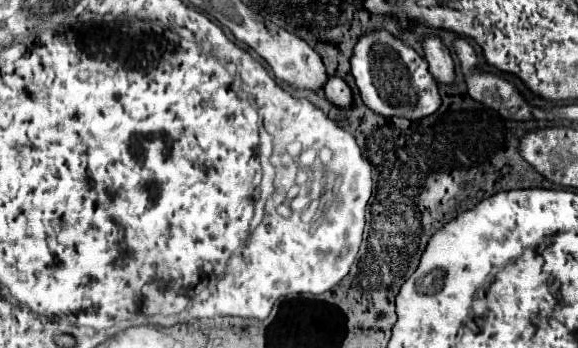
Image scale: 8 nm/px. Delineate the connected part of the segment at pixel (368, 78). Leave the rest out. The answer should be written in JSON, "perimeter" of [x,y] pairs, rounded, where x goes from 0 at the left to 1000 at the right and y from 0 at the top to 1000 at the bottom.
{"perimeter":[[[635,86],[621,103],[604,178],[631,305],[659,333],[721,345],[749,328],[763,299],[753,224],[739,201],[739,178],[711,132],[670,86]]]}

